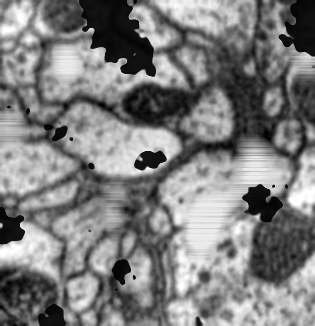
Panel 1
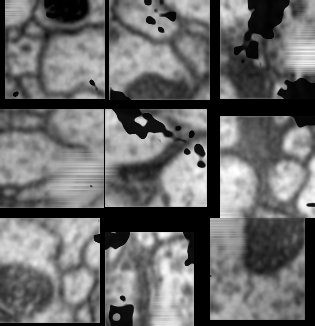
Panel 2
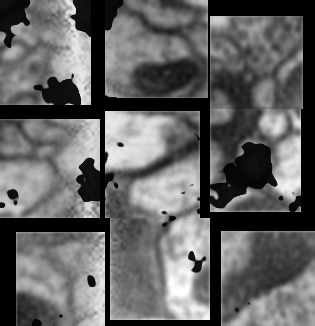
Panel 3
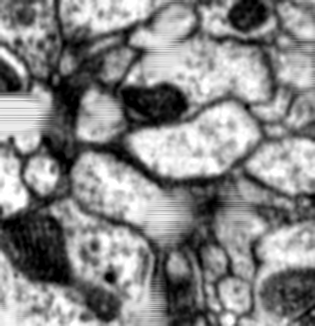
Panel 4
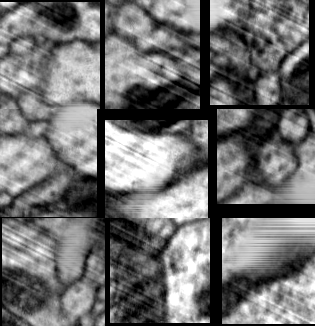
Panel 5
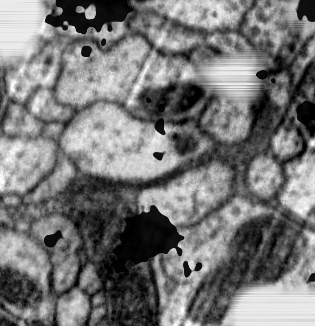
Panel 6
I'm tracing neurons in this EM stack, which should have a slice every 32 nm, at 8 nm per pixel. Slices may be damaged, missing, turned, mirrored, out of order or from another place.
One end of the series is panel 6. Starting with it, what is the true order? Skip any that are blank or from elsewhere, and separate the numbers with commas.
6, 3, 5, 4, 1, 2

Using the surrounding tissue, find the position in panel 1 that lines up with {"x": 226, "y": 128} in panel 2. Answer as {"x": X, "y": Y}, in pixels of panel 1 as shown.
{"x": 217, "y": 121}

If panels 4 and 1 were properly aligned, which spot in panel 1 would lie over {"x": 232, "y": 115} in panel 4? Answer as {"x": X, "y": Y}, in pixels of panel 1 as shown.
{"x": 82, "y": 115}

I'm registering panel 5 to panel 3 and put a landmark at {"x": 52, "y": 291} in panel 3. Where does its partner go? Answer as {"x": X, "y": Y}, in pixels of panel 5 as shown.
{"x": 38, "y": 264}

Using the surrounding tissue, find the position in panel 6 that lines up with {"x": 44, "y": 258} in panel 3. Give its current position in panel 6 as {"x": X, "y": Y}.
{"x": 29, "y": 232}

